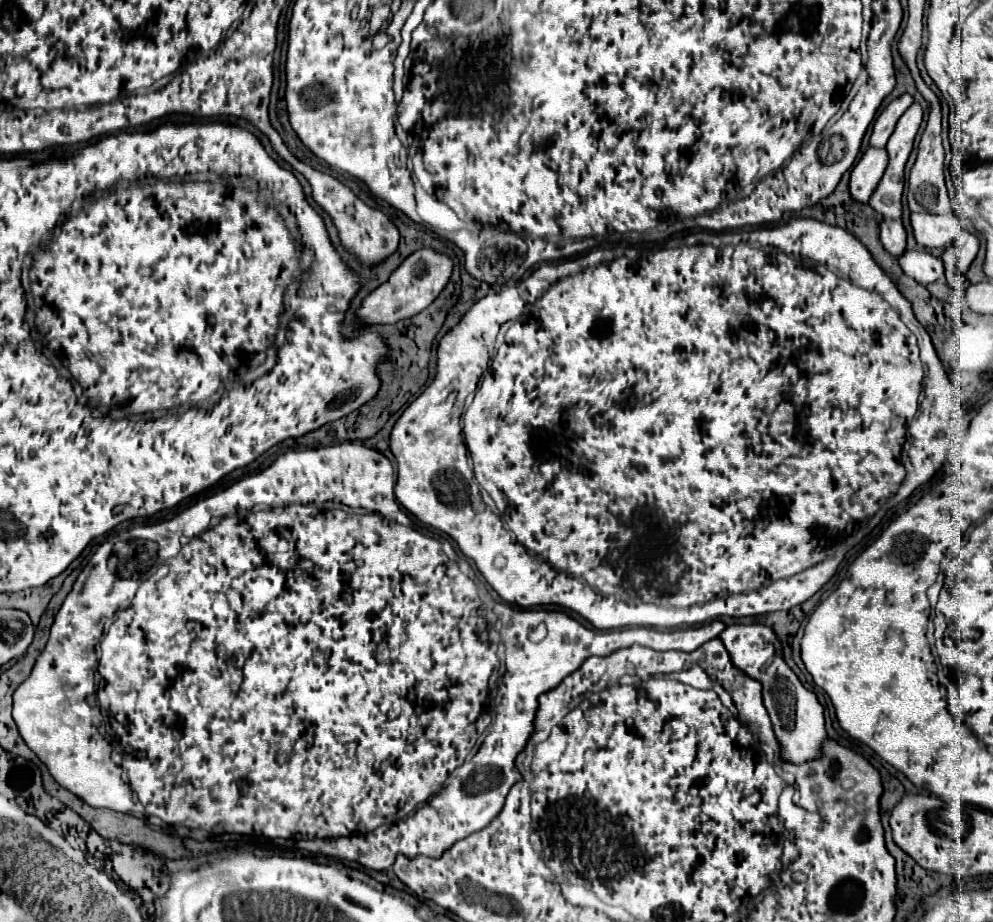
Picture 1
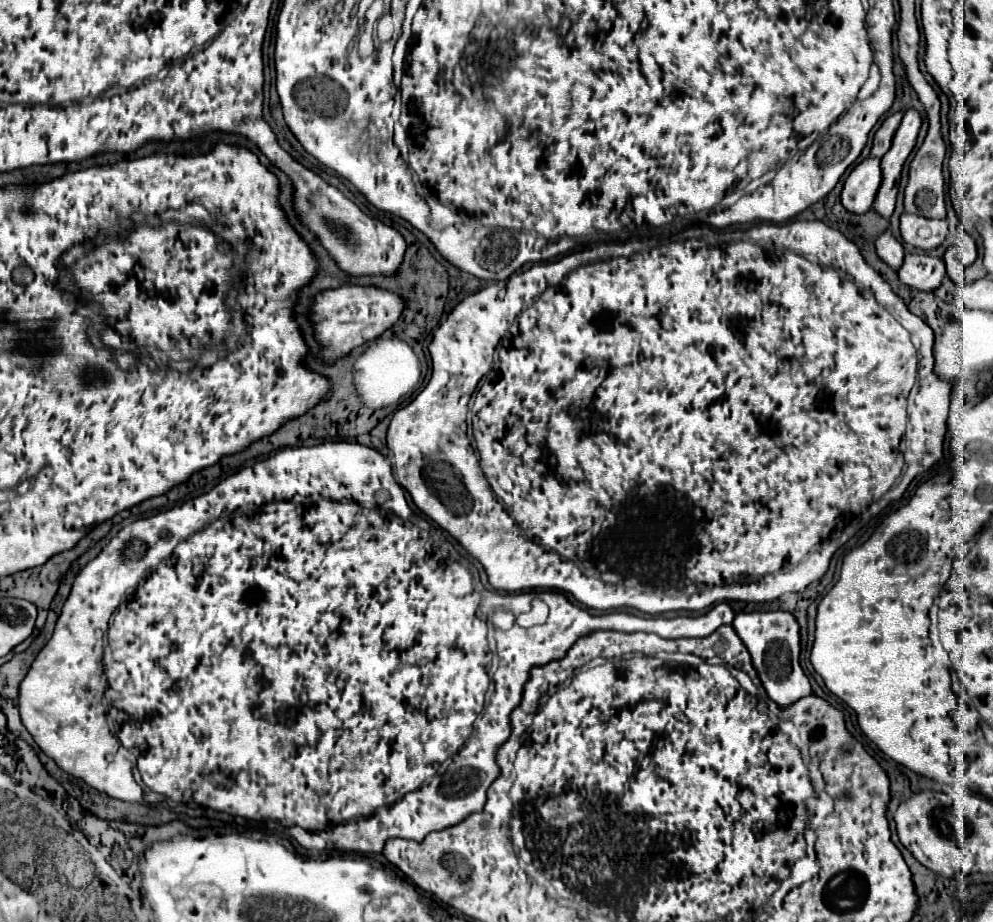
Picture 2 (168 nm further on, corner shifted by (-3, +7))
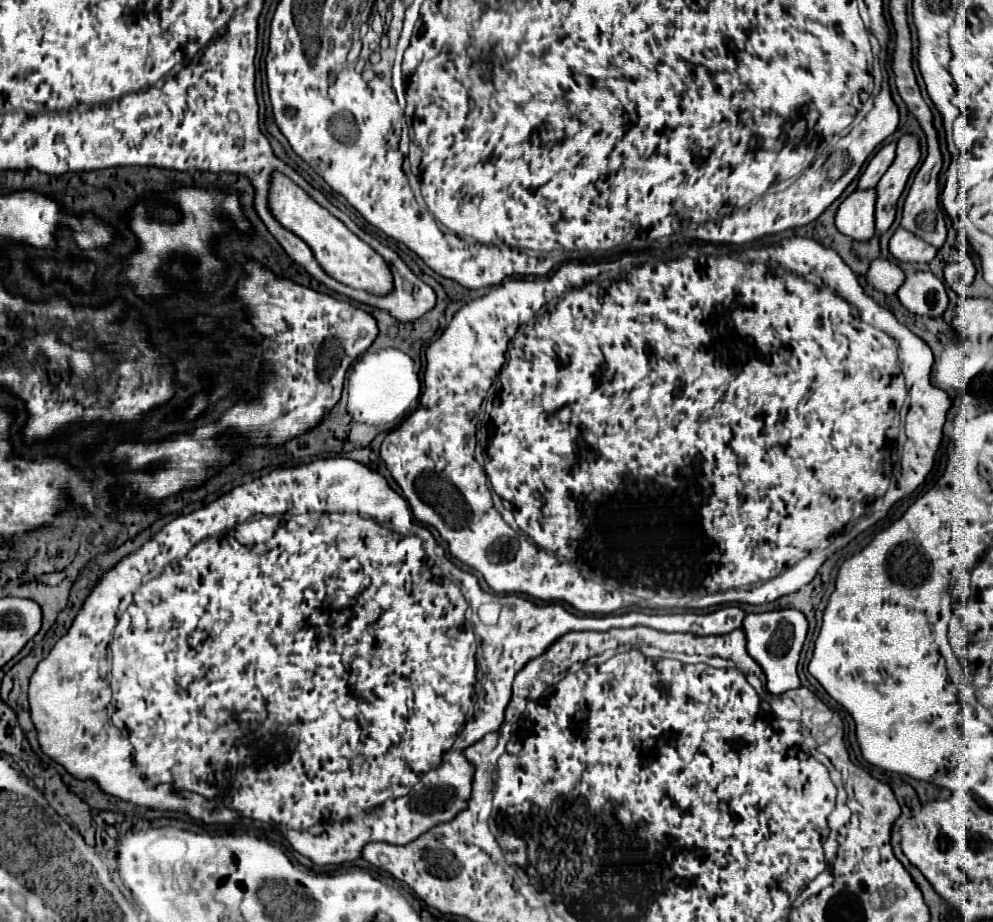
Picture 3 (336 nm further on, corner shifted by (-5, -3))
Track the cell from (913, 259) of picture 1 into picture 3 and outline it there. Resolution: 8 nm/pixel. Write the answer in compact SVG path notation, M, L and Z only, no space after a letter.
M913 272L897 290L901 304L919 316L941 316L949 304L945 284L933 272Z

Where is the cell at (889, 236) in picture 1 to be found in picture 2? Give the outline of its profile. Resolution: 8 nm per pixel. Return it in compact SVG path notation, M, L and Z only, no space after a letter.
M891 230L883 232L877 240L875 240L875 250L877 256L893 270L899 270L903 264L903 246L893 238Z

